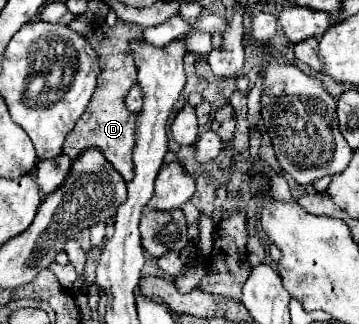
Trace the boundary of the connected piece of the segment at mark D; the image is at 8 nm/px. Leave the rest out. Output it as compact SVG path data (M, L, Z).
M118 19L114 27L108 27L104 21L92 23L92 31L86 37L86 41L96 51L102 73L98 75L96 91L84 115L78 119L76 127L64 141L64 155L68 155L70 159L78 159L86 149L98 147L104 153L104 157L110 161L110 165L122 175L124 181L130 181L134 175L132 149L134 149L136 115L128 113L128 109L124 107L124 95L128 93L128 89L136 85L136 65L134 65L134 53L130 49L130 43L134 39L142 39L142 27L136 23L124 23L122 19Z

